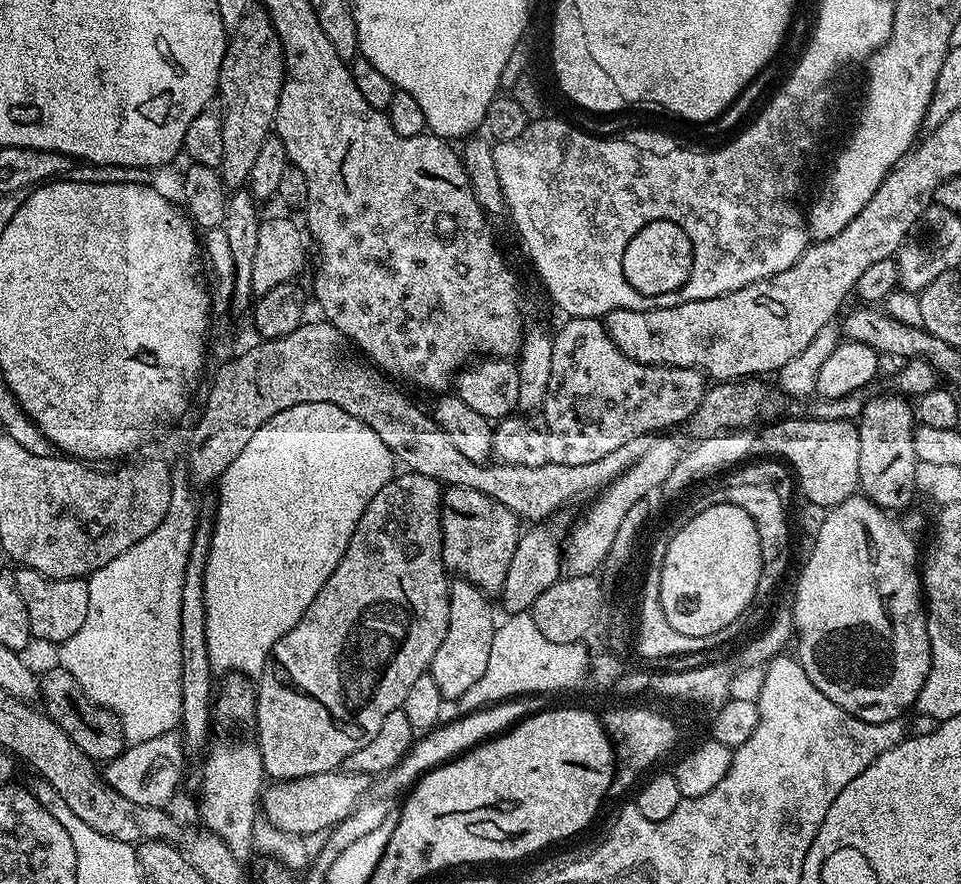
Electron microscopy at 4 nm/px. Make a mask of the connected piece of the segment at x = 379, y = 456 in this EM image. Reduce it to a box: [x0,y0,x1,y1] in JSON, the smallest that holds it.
[204,402,394,678]

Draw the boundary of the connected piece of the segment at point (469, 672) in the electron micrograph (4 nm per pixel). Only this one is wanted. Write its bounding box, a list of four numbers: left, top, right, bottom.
[430,579,497,702]

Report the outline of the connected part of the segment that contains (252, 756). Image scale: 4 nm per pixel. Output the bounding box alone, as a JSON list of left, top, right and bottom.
[199,740,265,862]

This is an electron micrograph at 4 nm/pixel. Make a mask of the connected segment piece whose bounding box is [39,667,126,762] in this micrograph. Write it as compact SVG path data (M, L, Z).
M56 667L39 677L39 699L44 700L43 711L65 731L74 745L95 762L114 760L126 747L122 722L109 708L103 708L90 699L78 686L74 674L62 667Z

